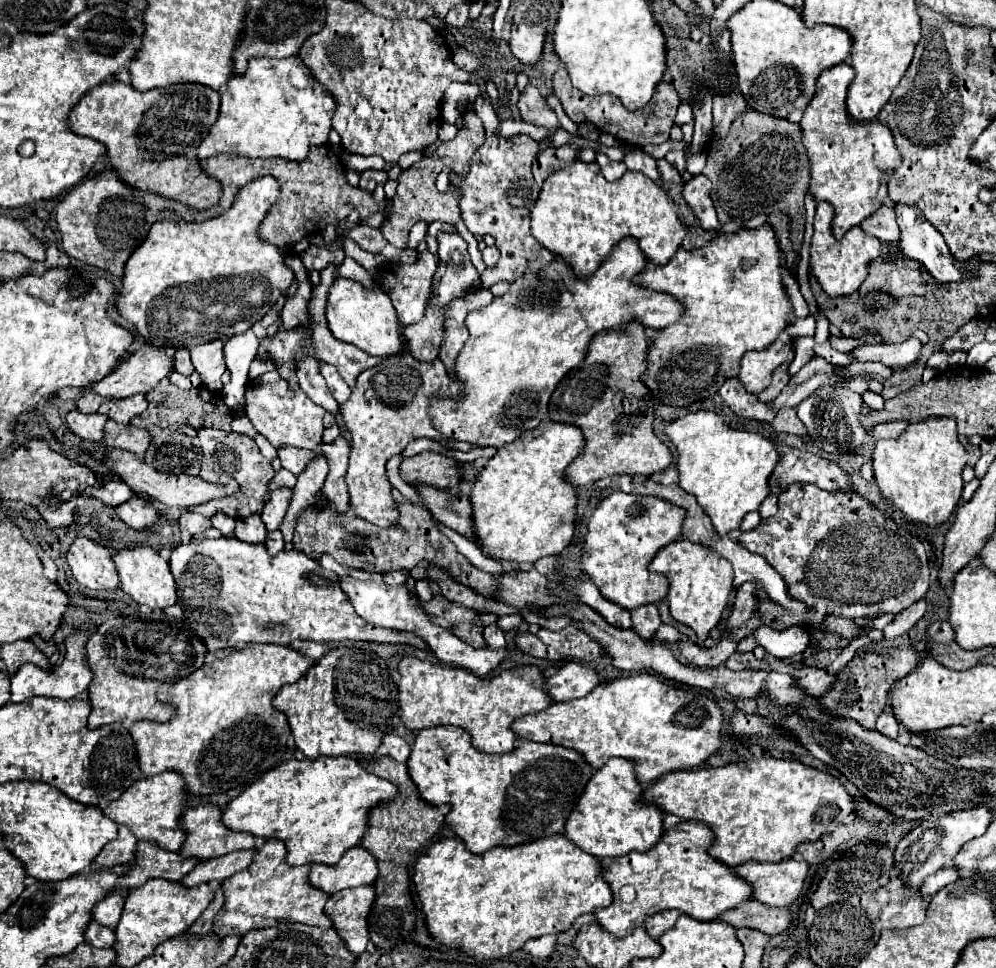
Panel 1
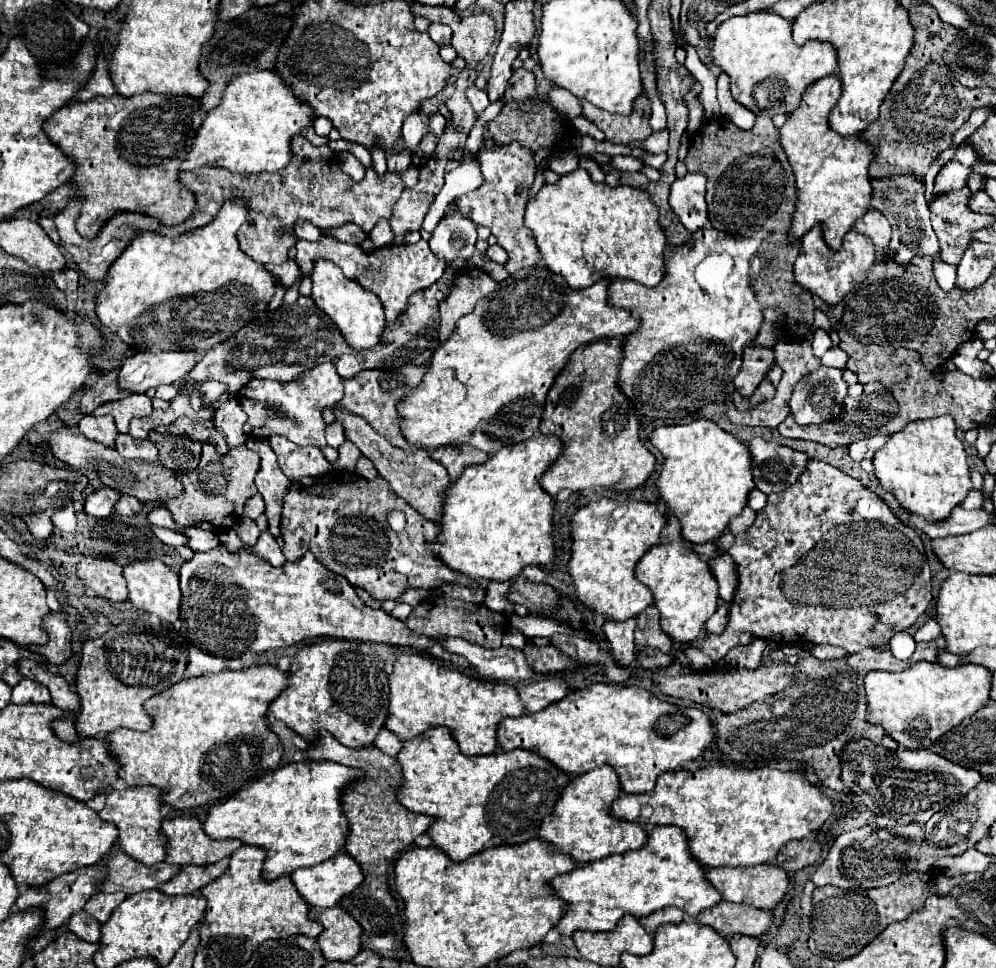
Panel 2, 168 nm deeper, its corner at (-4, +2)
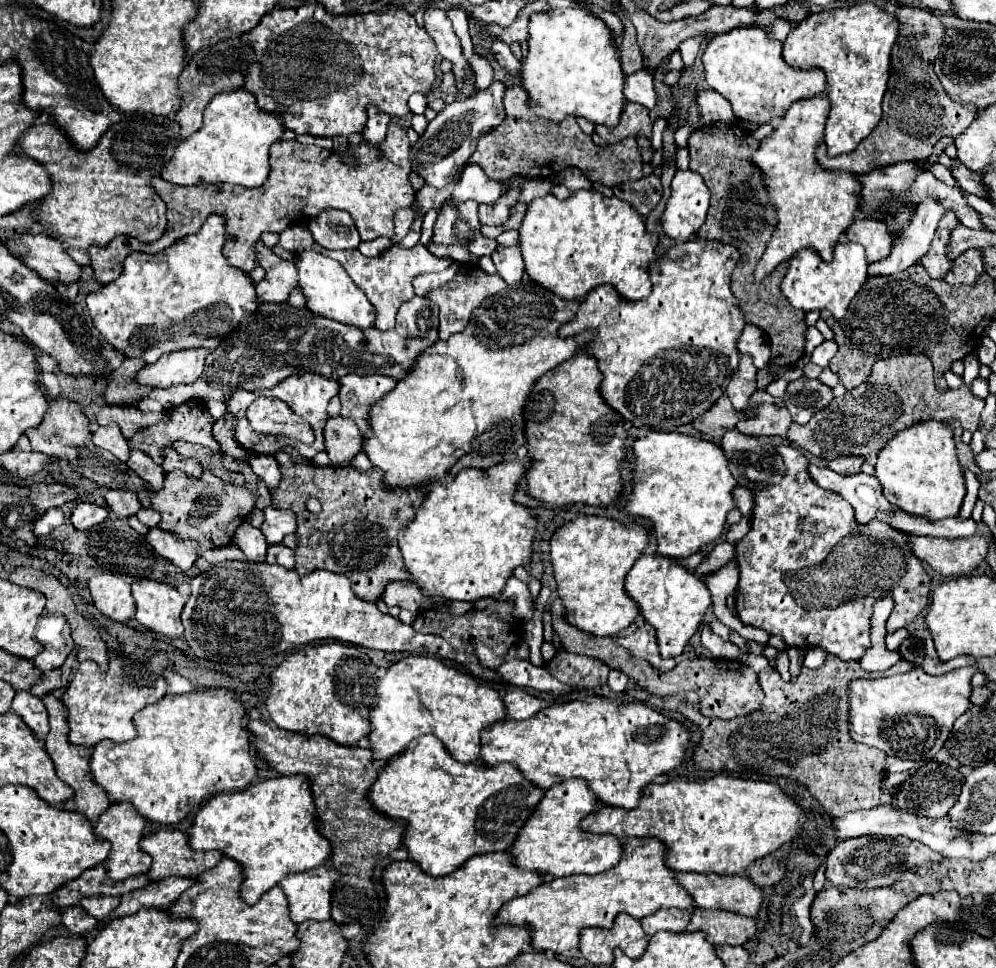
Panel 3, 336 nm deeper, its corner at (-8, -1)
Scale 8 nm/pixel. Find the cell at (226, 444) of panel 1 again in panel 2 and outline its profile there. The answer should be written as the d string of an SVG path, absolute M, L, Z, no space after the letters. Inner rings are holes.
M202 444L202 458L196 470L180 476L184 488L182 496L166 500L164 506L170 510L176 524L198 526L202 530L218 534L226 528L232 528L240 520L246 500L258 494L254 484L256 472L258 472L258 454L254 454L246 446L232 448L228 450L226 456L220 456L216 454L216 448L212 444Z

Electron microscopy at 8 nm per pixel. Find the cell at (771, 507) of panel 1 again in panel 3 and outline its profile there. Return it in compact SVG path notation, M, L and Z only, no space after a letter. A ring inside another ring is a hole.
M736 487L734 489L734 499L736 499L736 507L740 509L740 513L744 517L750 517L750 513L754 511L754 493L746 487Z

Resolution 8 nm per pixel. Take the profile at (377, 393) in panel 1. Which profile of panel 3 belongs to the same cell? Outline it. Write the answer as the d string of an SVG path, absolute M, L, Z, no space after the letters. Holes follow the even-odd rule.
M346 375L340 377L342 417L354 419L360 433L370 433L370 405L382 399L398 381L384 375Z

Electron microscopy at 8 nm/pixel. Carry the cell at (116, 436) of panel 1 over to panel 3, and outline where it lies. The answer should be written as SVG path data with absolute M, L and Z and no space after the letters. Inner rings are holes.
M134 449L134 451L130 451L130 457L128 457L126 465L128 465L132 471L136 471L142 479L148 481L148 485L150 485L150 495L162 489L164 471L162 471L160 465L156 465L156 463L152 461L152 457L146 457L142 451Z

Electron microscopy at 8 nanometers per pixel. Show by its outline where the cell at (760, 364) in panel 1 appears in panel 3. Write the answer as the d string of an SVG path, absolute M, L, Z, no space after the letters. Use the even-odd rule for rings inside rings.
M742 355L738 363L738 371L734 373L730 385L726 387L726 393L734 405L734 409L742 411L748 407L748 399L756 391L756 373L758 369L752 363L750 355Z

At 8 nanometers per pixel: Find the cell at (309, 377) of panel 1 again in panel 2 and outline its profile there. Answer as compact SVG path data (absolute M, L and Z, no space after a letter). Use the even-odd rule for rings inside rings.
M336 414L336 420L346 422L346 438L354 442L368 460L372 460L378 474L390 484L390 488L402 500L406 500L426 520L438 518L438 510L442 510L442 490L446 490L446 484L450 484L448 472L442 464L434 462L426 450L410 452L410 450L392 446L386 438L374 434L374 430L370 430L370 426L366 426L366 422L362 422L362 418L358 418L356 414Z

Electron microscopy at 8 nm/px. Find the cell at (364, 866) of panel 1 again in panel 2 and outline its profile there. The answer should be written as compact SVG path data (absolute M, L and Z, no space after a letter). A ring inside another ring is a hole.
M340 852L316 866L294 870L290 878L310 906L332 908L344 894L360 886L362 870L354 858Z

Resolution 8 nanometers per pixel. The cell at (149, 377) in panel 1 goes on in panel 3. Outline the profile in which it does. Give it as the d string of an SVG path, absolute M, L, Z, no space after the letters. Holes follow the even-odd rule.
M184 349L166 353L156 363L142 367L136 375L136 381L140 385L150 385L152 389L194 383L202 375L208 353L208 349Z

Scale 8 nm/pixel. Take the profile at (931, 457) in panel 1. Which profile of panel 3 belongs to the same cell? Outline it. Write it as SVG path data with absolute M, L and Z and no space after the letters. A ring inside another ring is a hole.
M922 421L900 431L878 453L876 477L884 497L910 515L922 515L930 521L956 517L966 495L966 481L962 477L952 425Z

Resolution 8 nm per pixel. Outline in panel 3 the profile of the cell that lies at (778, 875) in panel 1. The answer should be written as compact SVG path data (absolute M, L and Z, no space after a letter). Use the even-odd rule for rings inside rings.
M678 873L680 885L694 897L698 909L726 909L746 917L756 917L764 899L762 889L746 875L718 875L718 873Z

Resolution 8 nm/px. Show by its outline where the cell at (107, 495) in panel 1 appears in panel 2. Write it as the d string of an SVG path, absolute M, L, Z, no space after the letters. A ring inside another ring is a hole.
M102 488L102 490L98 490L98 492L94 492L94 494L90 494L90 496L86 498L84 512L86 512L88 516L106 518L106 516L110 516L116 498L118 498L118 492L116 492L116 490Z

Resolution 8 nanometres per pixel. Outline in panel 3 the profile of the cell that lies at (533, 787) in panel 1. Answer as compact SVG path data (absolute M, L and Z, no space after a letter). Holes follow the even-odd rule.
M422 735L410 741L402 753L386 763L378 775L378 781L370 789L370 801L388 817L408 821L404 833L404 847L408 849L408 857L420 863L428 875L440 877L454 873L454 869L460 869L460 865L474 855L508 851L524 823L530 819L538 801L542 801L544 793L544 789L538 789L532 781L526 781L526 777L522 777L522 773L518 773L518 769L514 769L510 763L498 763L490 769L486 769L482 761L460 763L450 755L450 751L444 749L436 735Z

